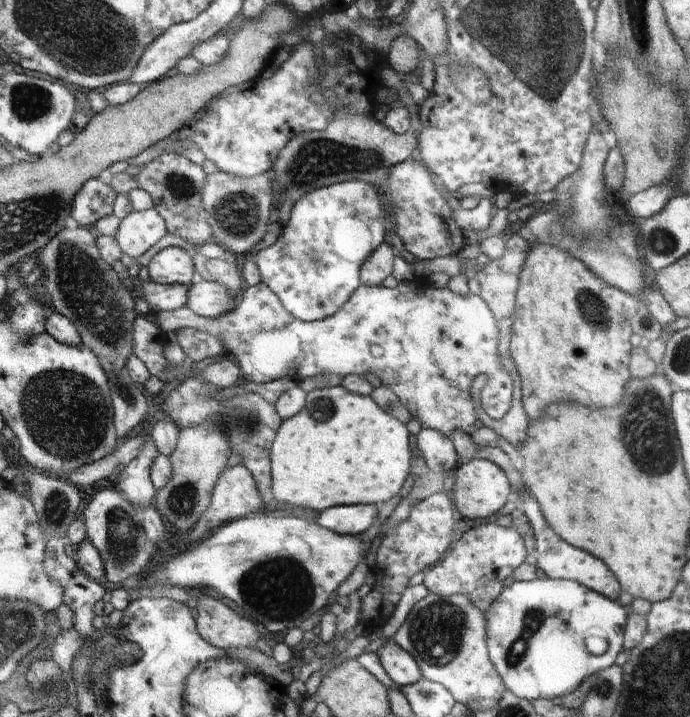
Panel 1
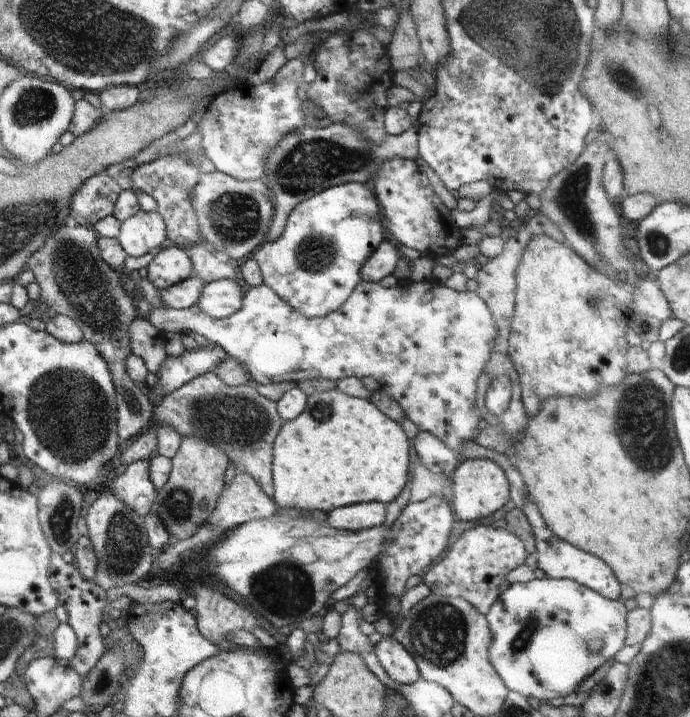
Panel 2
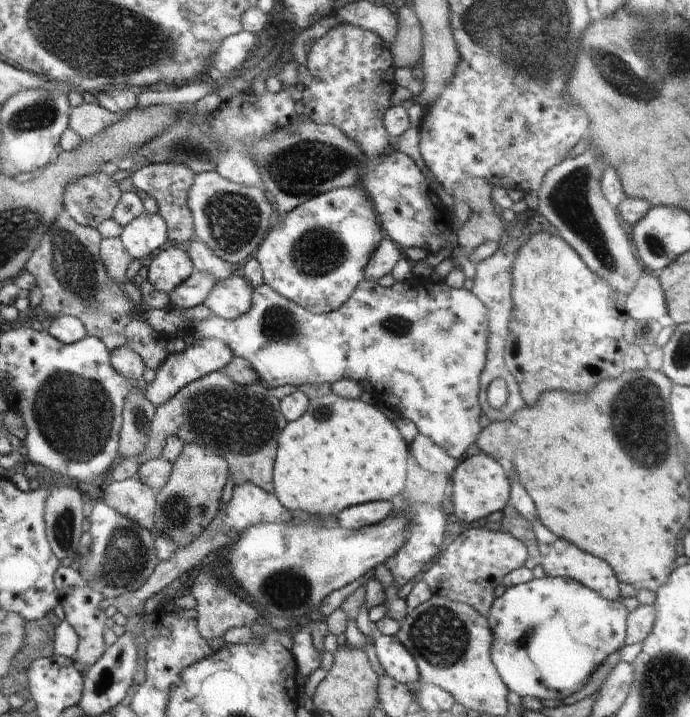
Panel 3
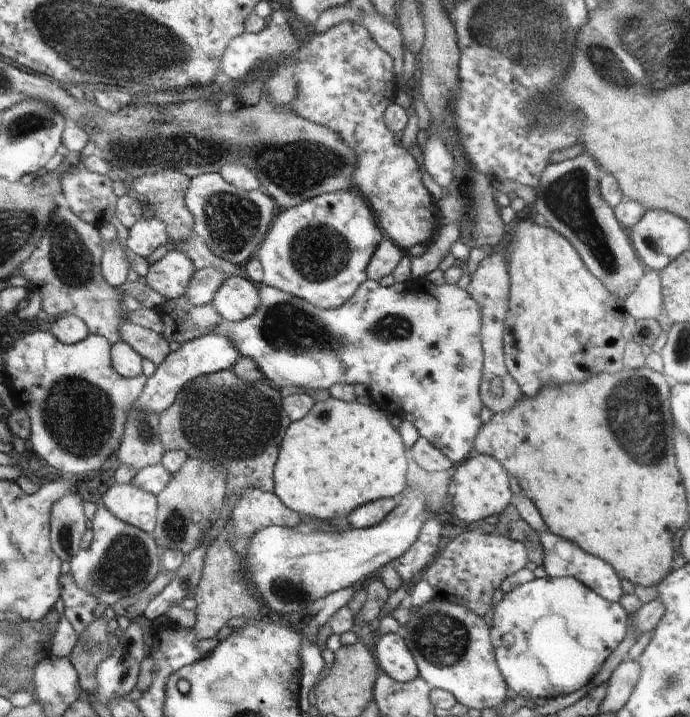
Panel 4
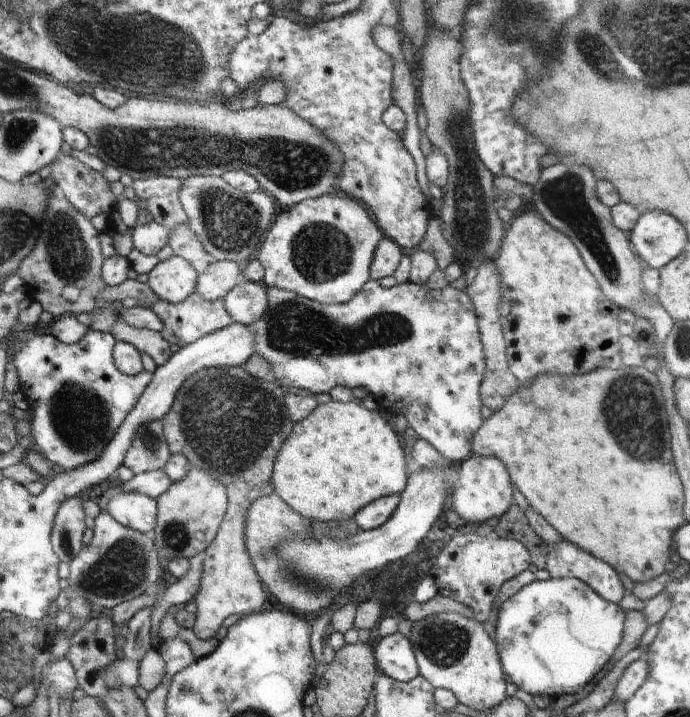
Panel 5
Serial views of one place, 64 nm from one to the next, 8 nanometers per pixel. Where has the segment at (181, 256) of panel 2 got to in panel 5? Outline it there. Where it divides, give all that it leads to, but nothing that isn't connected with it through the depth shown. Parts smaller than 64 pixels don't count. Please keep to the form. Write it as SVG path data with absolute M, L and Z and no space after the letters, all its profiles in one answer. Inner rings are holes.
M180 255L160 261L148 275L154 292L173 303L187 301L198 290L200 274L192 262Z

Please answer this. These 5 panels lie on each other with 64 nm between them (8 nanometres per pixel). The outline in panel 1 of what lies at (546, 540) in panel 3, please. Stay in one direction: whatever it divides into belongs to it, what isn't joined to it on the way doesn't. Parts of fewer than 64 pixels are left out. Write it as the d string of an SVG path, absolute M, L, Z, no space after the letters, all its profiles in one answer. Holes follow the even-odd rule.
M526 486L518 490L515 500L530 522L533 531L535 539L533 552L536 557L536 568L542 569L547 578L575 581L589 590L603 595L605 598L610 598L612 601L618 599L618 596L620 596L620 584L618 584L618 580L616 580L614 574L610 572L610 568L600 558L594 558L592 554L588 554L588 551L571 546L570 543L566 543L560 538L554 528L546 522L542 510L540 510L538 499L531 494L531 491L527 490Z

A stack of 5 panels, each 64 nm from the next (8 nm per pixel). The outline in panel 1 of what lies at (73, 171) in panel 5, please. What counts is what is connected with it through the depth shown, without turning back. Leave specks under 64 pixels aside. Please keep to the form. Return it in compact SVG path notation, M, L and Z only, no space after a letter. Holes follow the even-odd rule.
M99 177L91 179L76 196L73 217L80 226L93 228L98 220L115 215L118 197L112 184L106 184Z

